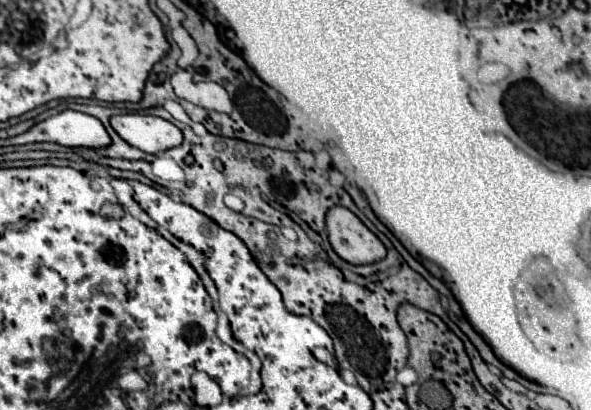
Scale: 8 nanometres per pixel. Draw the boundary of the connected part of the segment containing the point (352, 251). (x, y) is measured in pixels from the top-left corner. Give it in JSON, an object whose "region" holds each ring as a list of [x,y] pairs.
{"region":[[[333,206],[325,214],[325,226],[331,248],[349,264],[373,264],[387,254],[381,240],[351,210],[343,206]]]}

